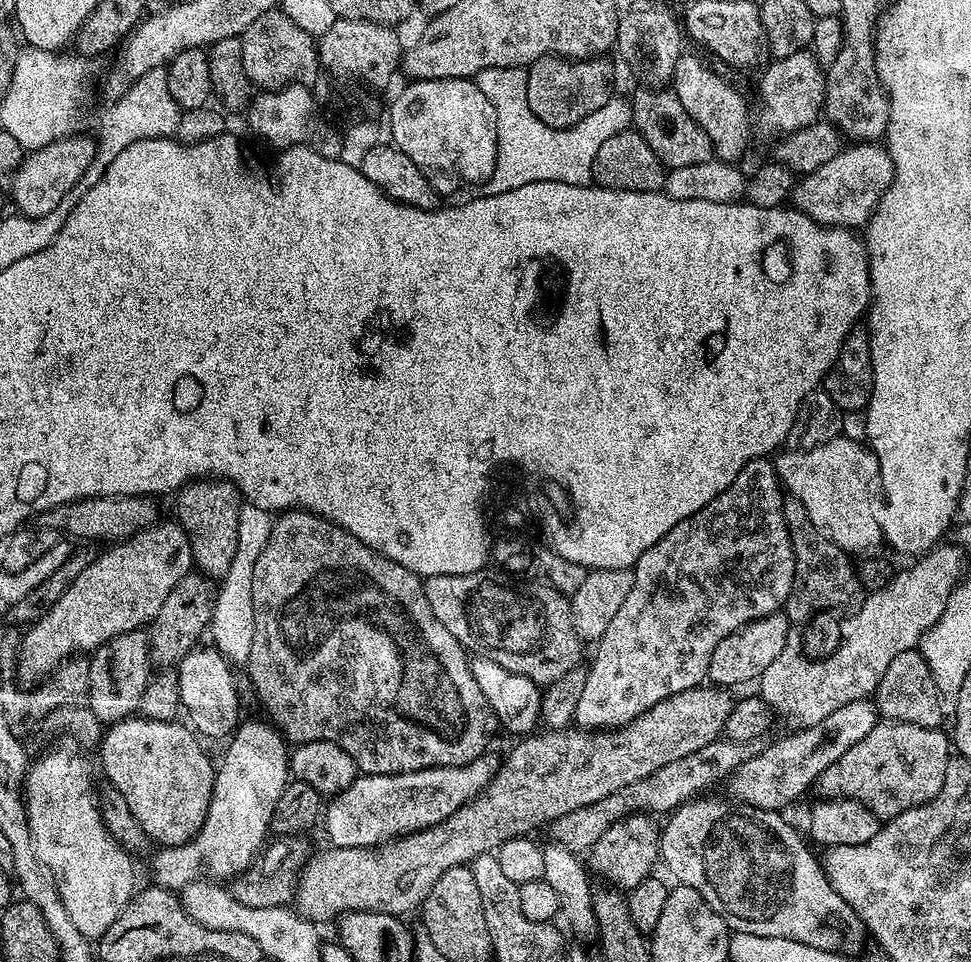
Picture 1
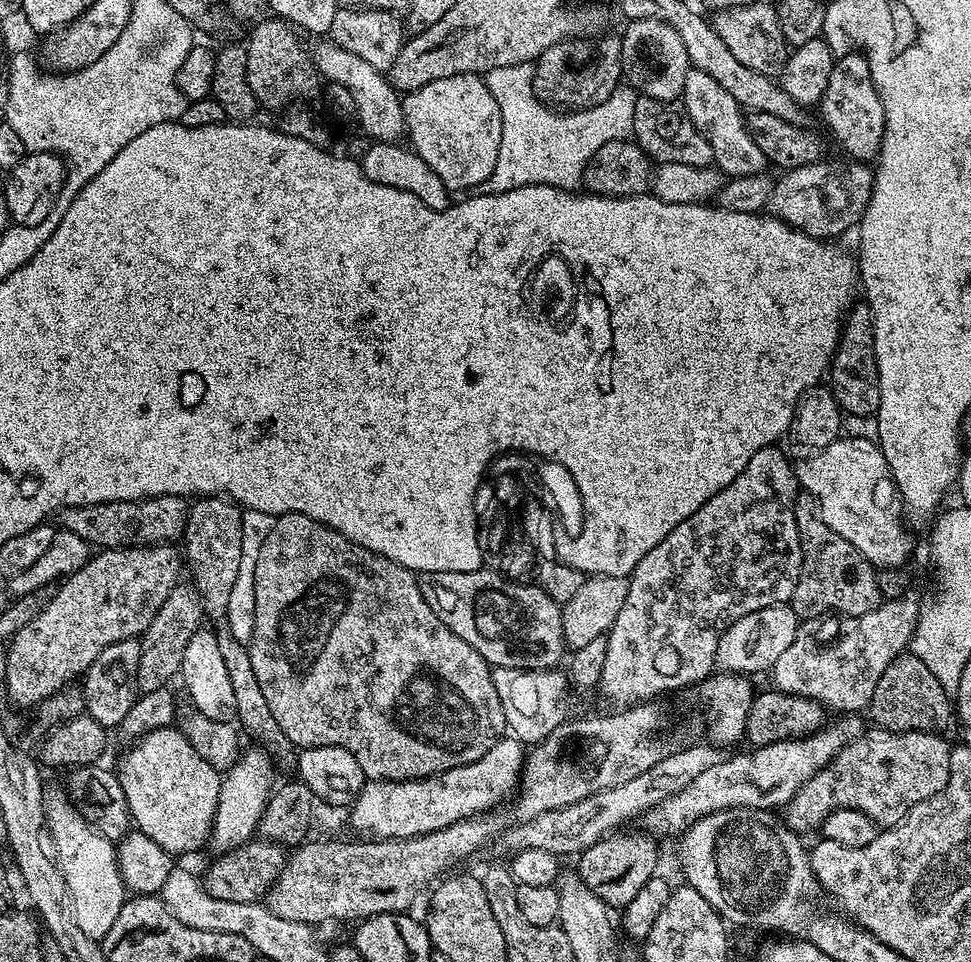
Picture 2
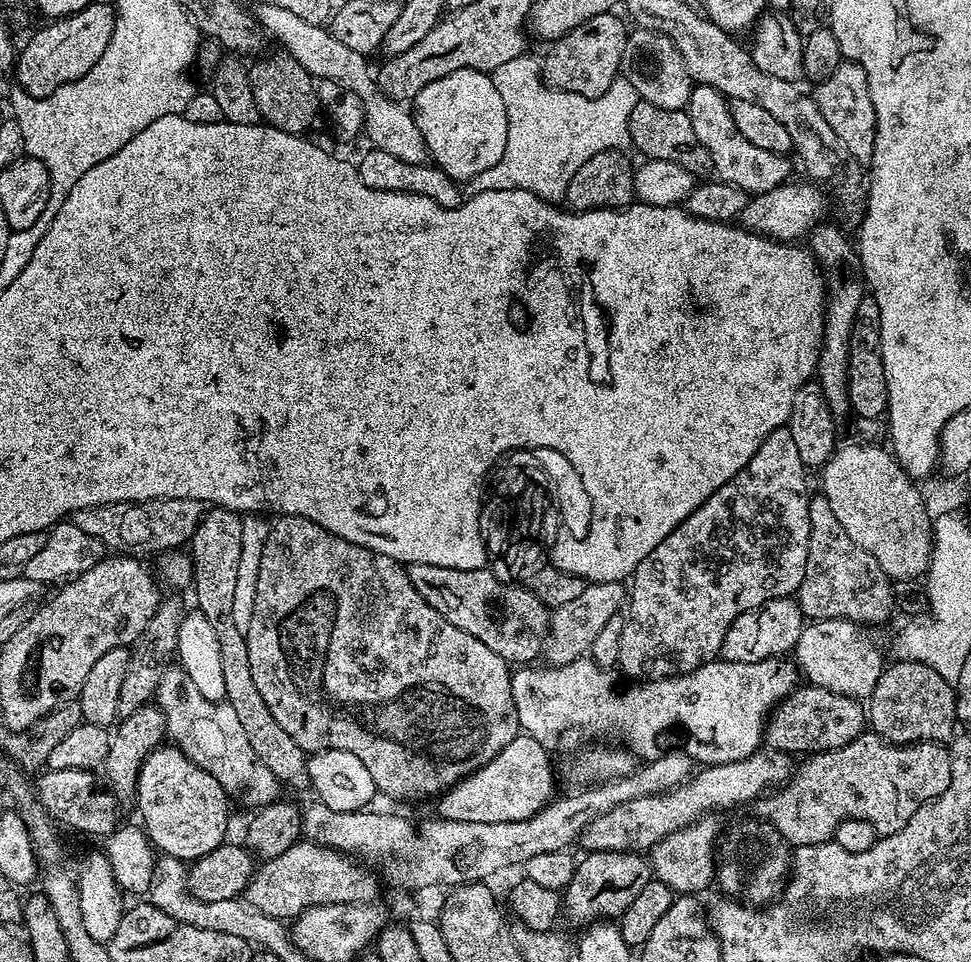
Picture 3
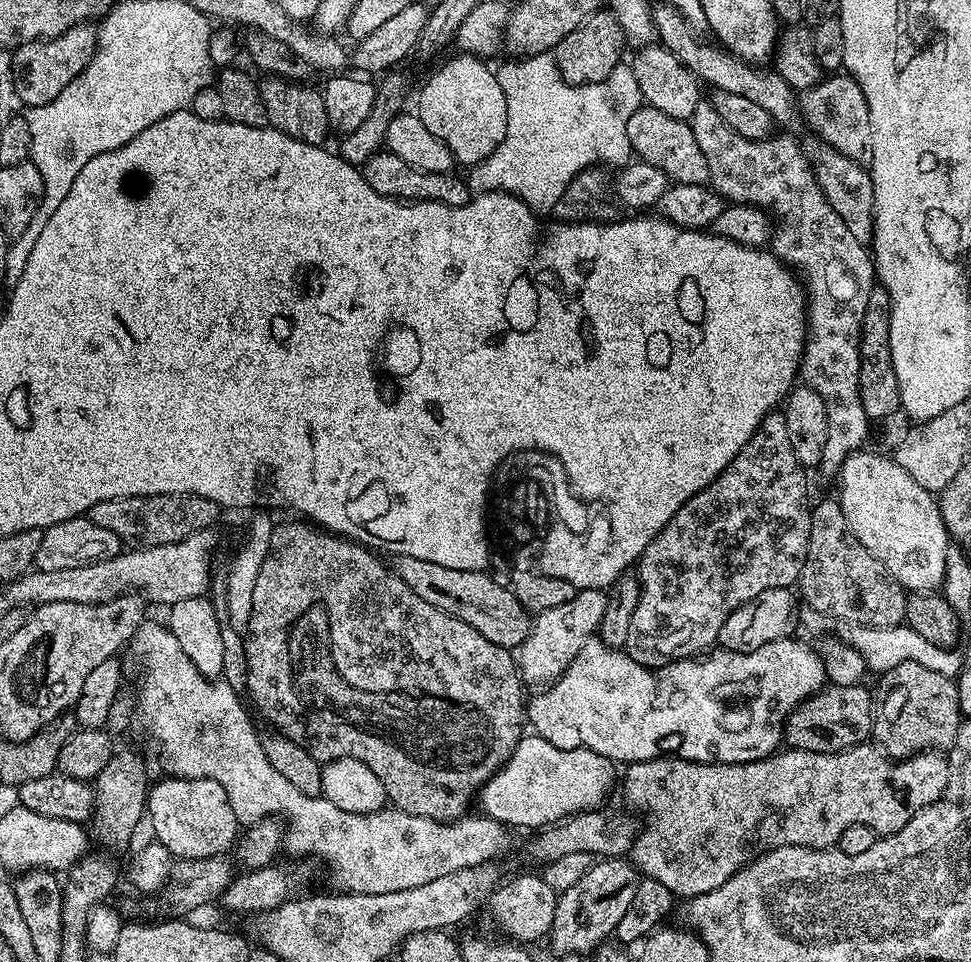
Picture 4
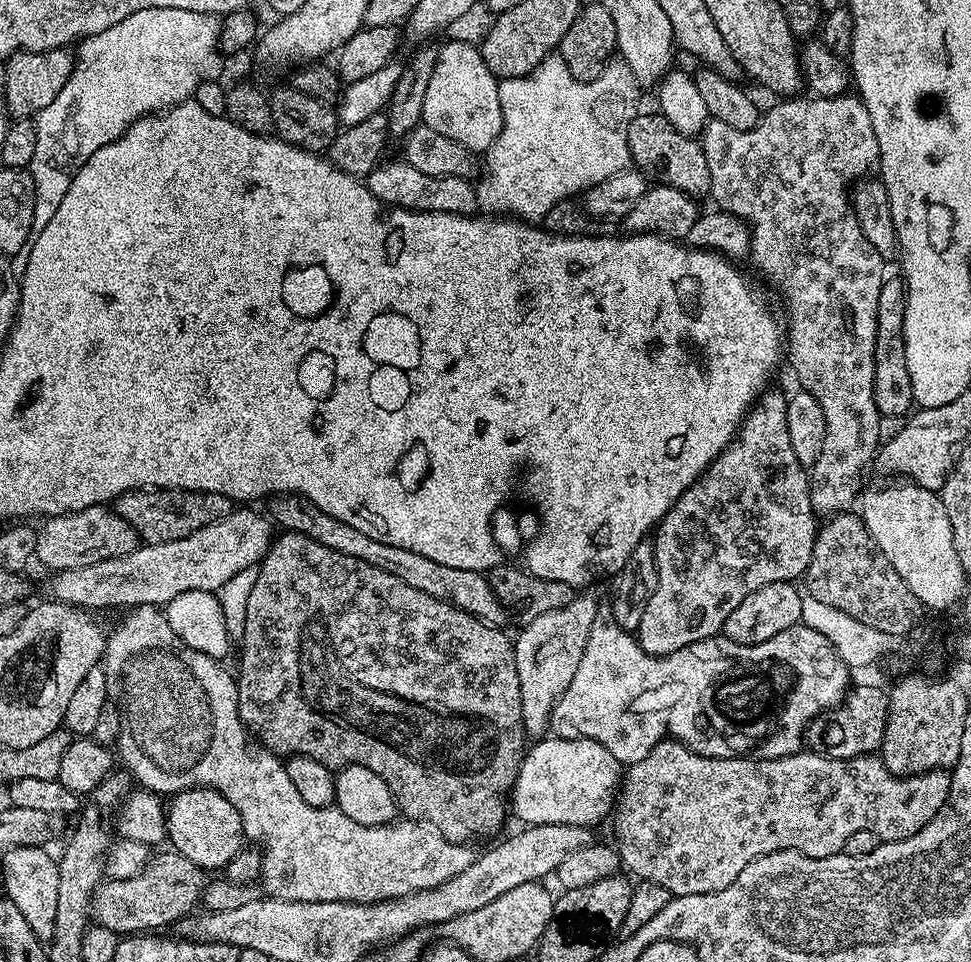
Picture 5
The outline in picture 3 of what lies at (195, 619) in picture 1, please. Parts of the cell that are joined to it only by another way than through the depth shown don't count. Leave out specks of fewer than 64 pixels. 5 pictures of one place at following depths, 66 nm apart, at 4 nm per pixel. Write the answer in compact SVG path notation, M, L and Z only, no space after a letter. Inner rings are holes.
M179 595L161 599L158 610L154 610L154 618L150 618L150 626L136 639L131 649L132 665L126 670L126 679L122 682L122 691L118 698L118 717L134 714L142 705L149 703L159 693L160 683L169 665L177 659L178 628L182 626L182 618L186 605L179 600Z

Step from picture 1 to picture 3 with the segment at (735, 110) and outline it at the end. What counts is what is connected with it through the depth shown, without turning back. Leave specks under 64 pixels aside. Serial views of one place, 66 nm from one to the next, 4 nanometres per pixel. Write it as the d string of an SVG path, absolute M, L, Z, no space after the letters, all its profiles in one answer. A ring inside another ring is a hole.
M696 84L688 99L687 114L694 126L694 134L702 141L702 146L710 150L712 159L712 172L720 180L731 184L737 184L744 192L755 194L765 192L771 188L777 188L779 184L789 179L787 155L762 150L759 146L753 146L738 134L734 126L734 118L730 118L728 109L729 101L723 93L714 90L714 86Z

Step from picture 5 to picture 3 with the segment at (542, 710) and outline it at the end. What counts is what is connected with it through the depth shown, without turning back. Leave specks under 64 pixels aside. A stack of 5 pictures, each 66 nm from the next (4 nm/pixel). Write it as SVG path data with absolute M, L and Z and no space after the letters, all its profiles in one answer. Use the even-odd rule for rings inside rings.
M621 582L585 583L582 595L566 602L566 606L551 609L546 641L547 663L552 666L569 664L581 659L591 649L594 638L625 607L626 588Z

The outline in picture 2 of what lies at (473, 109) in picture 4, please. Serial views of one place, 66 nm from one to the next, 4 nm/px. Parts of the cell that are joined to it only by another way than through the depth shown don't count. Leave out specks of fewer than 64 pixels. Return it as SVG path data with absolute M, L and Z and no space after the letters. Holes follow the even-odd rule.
M464 73L440 78L438 81L427 83L421 89L407 93L402 103L404 130L411 151L416 152L418 158L422 158L422 162L426 162L426 166L430 166L434 174L438 174L438 178L442 178L449 193L467 193L469 190L479 189L480 184L486 182L490 174L494 174L494 162L498 162L498 146L502 146L502 114L498 110L494 94L490 94L486 86L483 75Z

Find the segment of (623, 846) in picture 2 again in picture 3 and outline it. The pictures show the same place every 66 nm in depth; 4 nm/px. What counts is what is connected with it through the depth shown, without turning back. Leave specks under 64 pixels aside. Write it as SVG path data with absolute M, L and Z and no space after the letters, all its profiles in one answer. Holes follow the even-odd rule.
M589 852L576 865L576 873L562 892L562 916L577 930L597 922L612 922L619 918L642 891L642 886L653 879L652 866L638 852Z

